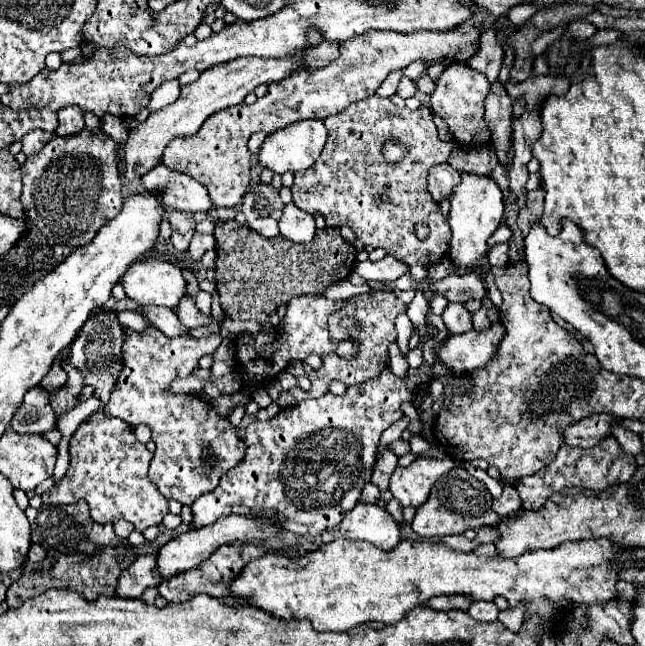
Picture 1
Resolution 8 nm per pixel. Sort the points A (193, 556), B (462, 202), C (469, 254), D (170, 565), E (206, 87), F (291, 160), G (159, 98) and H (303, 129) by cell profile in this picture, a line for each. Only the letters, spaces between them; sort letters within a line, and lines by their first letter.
A D
B C
E
F H
G

